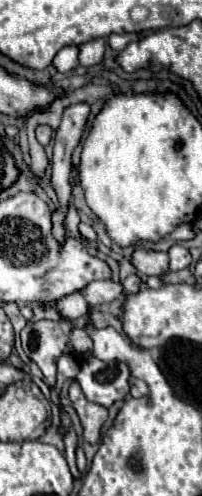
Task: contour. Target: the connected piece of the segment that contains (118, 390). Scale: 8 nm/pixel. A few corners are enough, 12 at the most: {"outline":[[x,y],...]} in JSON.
{"outline":[[95,356],[81,362],[89,402],[109,408],[129,394],[129,366]]}

